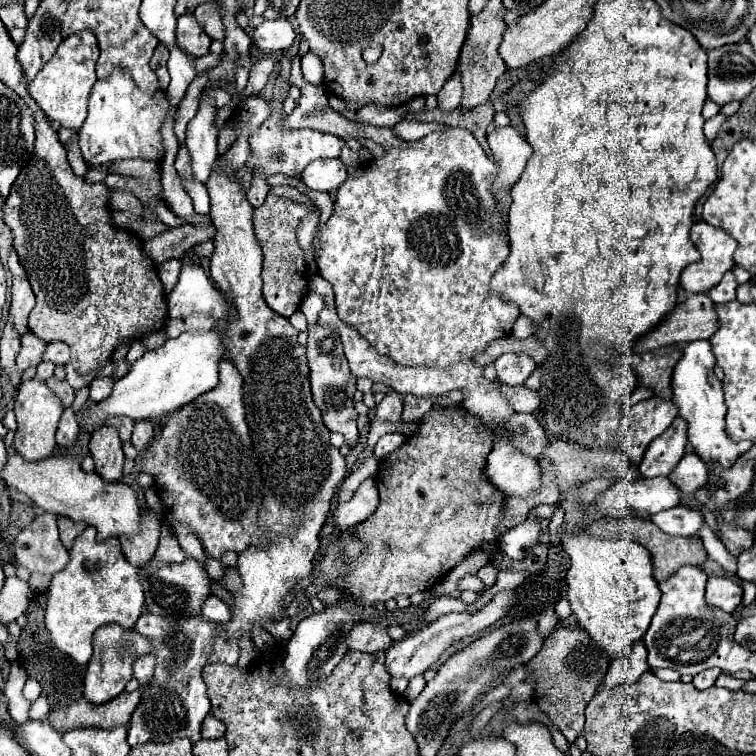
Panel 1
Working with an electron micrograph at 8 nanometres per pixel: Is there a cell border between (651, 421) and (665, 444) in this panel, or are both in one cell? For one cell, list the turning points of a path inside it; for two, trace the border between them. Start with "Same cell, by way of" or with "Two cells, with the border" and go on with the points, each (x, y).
Two cells, with the border (638, 466), (641, 464), (644, 453), (652, 444), (652, 441), (662, 435), (678, 416)

